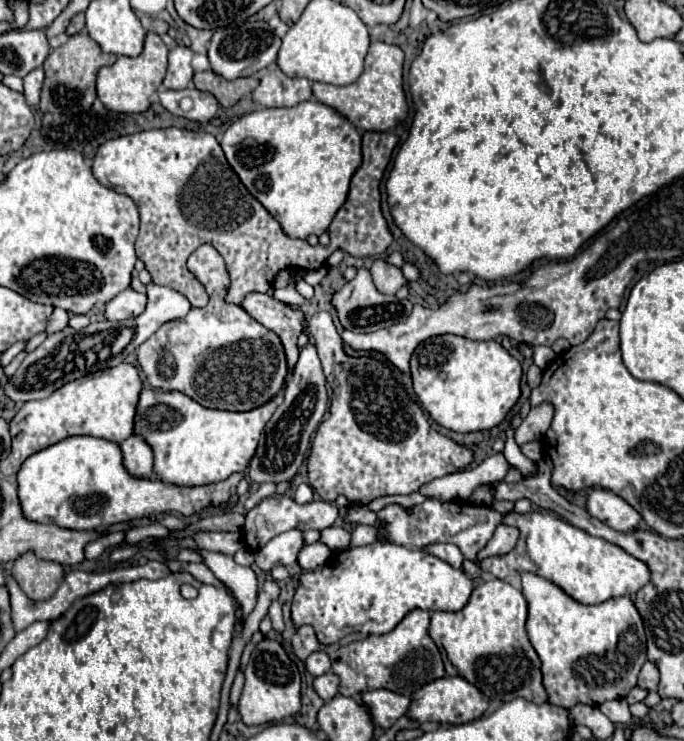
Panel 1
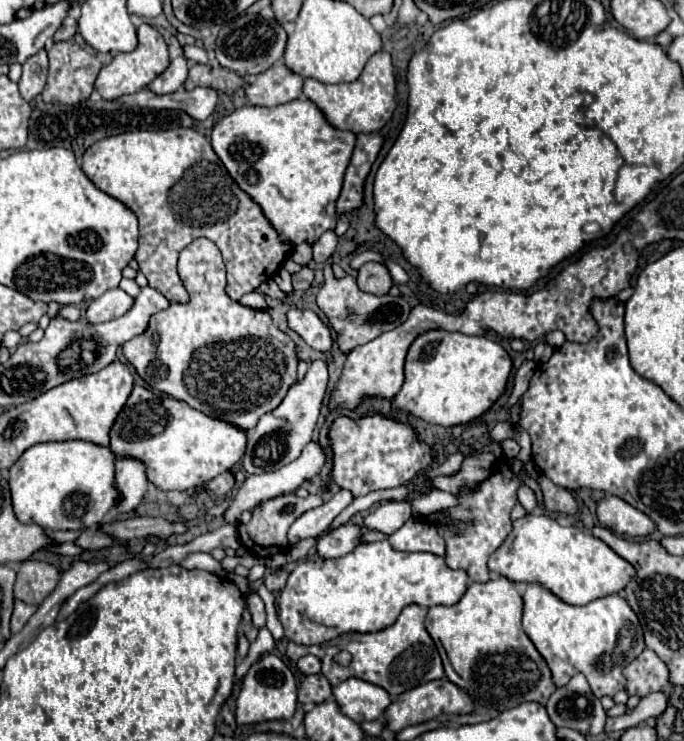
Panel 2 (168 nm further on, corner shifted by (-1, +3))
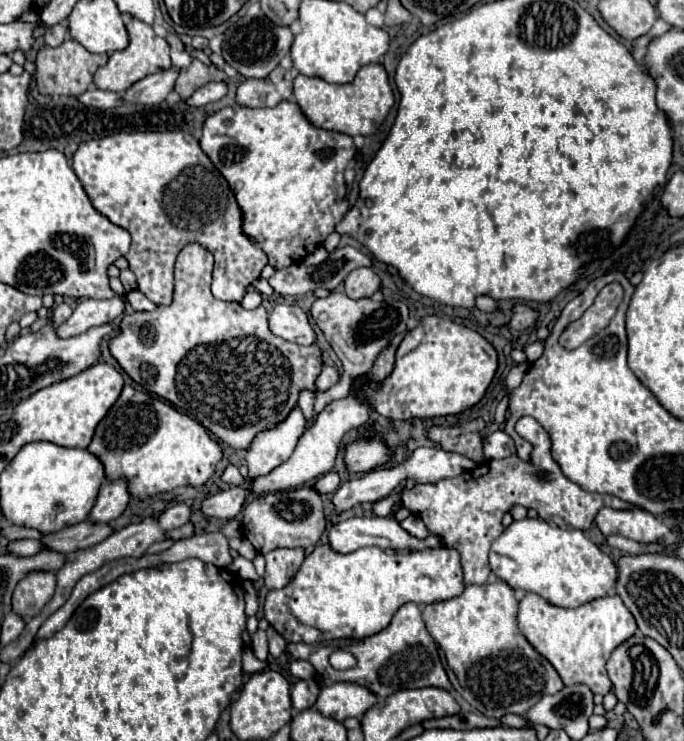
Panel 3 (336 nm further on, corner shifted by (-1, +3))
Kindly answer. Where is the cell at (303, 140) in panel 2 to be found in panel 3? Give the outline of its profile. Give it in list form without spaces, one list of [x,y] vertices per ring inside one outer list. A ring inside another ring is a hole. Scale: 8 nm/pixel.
[[[281,101],[271,109],[249,109],[241,105],[225,107],[205,119],[199,143],[235,193],[243,213],[243,235],[265,251],[269,265],[275,271],[301,263],[305,255],[323,245],[349,209],[343,171],[357,153],[355,143],[345,133],[313,127],[295,101]]]

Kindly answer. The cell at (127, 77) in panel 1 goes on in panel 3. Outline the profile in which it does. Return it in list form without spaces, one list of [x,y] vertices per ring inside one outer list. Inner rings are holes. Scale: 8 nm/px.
[[[131,19],[127,23],[127,33],[129,33],[129,45],[121,51],[115,51],[109,61],[99,67],[95,71],[95,85],[99,89],[105,89],[105,91],[115,91],[115,93],[123,93],[125,89],[129,89],[135,81],[151,75],[151,73],[157,73],[157,71],[163,71],[163,69],[169,69],[171,67],[171,59],[169,59],[169,45],[163,37],[155,35],[153,27],[139,21],[139,19]]]

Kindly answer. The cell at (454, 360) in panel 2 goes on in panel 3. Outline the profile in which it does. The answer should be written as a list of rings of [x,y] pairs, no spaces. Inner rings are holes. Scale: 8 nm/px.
[[[427,315],[403,337],[395,351],[395,367],[379,387],[377,381],[359,375],[353,377],[353,391],[383,417],[431,419],[473,407],[485,395],[495,371],[497,353],[485,337],[449,319]]]

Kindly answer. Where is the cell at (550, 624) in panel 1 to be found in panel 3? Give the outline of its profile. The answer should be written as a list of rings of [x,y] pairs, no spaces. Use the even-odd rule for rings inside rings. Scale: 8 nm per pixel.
[[[527,593],[519,603],[519,631],[557,669],[563,683],[567,687],[583,683],[593,693],[601,695],[611,691],[605,661],[609,659],[611,651],[623,643],[623,639],[629,639],[635,633],[635,629],[635,619],[619,595],[601,597],[577,609],[555,607],[535,593]]]

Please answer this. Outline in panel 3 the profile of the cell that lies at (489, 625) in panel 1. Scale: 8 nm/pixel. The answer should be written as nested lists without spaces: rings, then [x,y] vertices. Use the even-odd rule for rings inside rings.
[[[495,581],[491,585],[469,585],[461,595],[425,605],[423,609],[423,621],[427,625],[427,631],[443,649],[445,659],[457,675],[461,687],[469,689],[475,697],[475,701],[469,703],[477,711],[493,719],[501,719],[507,713],[525,715],[535,703],[539,703],[543,695],[553,695],[563,689],[563,681],[553,665],[543,655],[539,655],[517,629],[517,605],[519,603],[515,599],[515,591],[505,581]]]

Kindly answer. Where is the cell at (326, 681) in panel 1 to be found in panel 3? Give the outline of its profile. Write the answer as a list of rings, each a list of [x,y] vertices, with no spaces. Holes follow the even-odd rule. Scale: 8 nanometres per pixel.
[[[297,681],[291,691],[291,703],[295,709],[309,709],[319,695],[319,685],[315,681]]]

